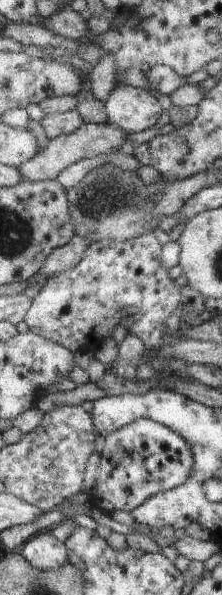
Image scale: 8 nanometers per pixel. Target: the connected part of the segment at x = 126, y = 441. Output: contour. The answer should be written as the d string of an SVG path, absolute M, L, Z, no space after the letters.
M149 418L137 420L106 437L96 486L91 491L92 508L107 514L117 510L132 513L150 497L183 485L194 466L194 453L187 443L176 430Z

